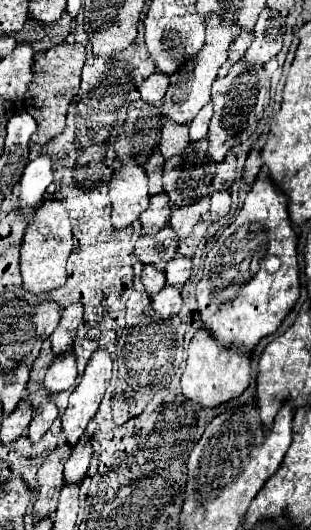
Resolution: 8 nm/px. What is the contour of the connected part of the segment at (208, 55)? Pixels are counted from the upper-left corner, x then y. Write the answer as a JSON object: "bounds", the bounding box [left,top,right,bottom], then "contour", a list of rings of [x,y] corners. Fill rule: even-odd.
{"bounds":[163,16,237,124],"contour":[[[209,16],[207,18],[207,40],[205,40],[201,52],[197,52],[197,56],[189,58],[171,76],[171,84],[167,88],[165,104],[163,104],[163,116],[165,118],[175,120],[177,124],[189,124],[197,116],[199,108],[203,108],[211,100],[211,84],[217,78],[217,70],[227,62],[229,44],[235,40],[235,34],[233,34],[235,24],[237,24],[235,18],[221,18],[221,16]]]}

